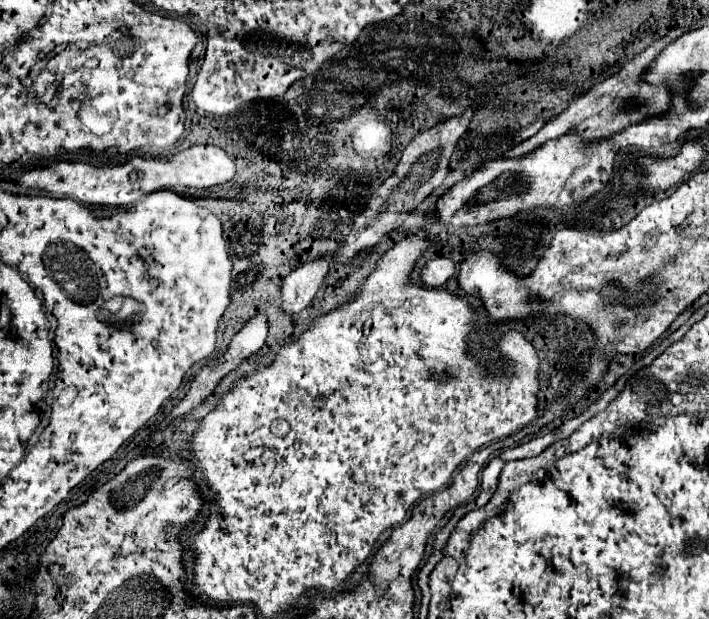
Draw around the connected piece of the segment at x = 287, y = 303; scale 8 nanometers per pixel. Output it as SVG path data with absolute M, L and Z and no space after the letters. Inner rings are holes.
M321 258L299 266L281 282L281 304L279 310L287 314L301 312L311 298L317 294L325 276L329 274L329 264Z

